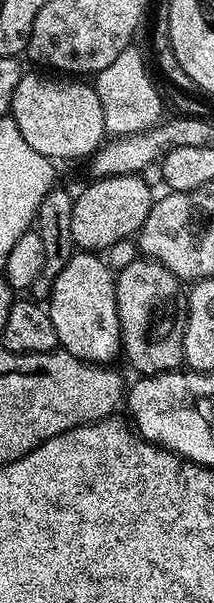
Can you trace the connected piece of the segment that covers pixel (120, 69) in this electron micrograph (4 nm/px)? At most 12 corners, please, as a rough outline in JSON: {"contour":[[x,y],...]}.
{"contour":[[132,46],[93,85],[112,137],[160,123],[163,100]]}

